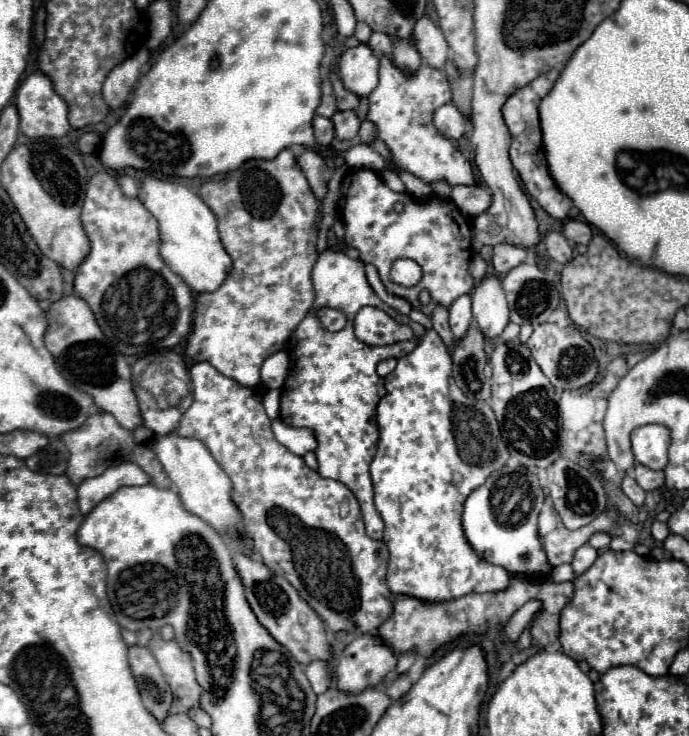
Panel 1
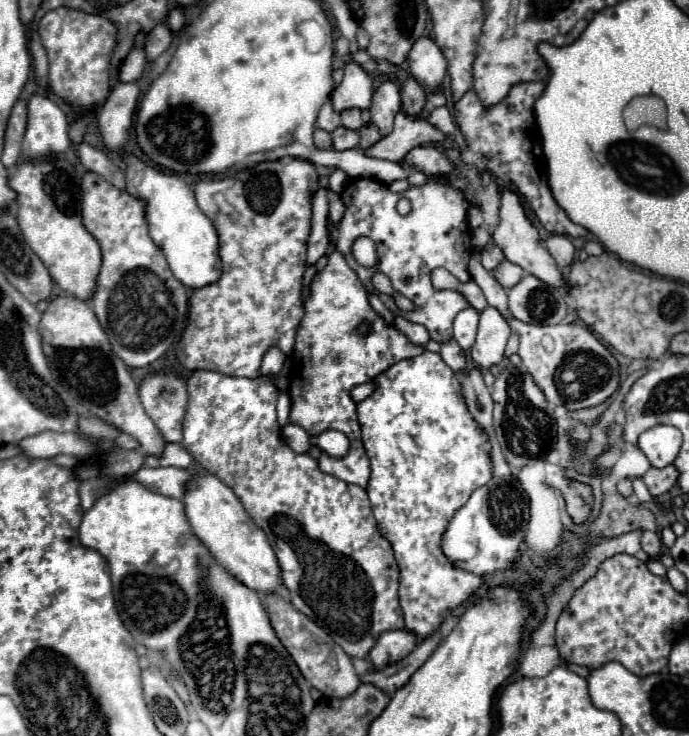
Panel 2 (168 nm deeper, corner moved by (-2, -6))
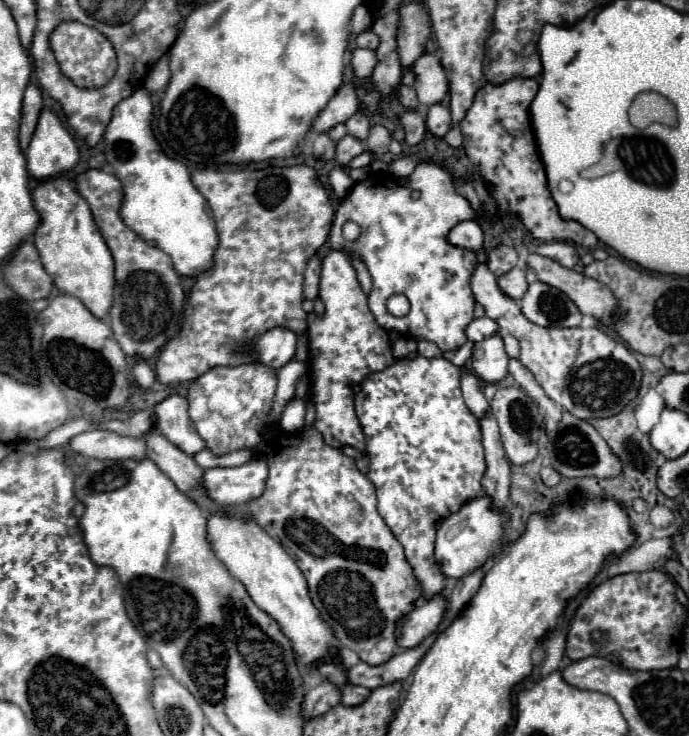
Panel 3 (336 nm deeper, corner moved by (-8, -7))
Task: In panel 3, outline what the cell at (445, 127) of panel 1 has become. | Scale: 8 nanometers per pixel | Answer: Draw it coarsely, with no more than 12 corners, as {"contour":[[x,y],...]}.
{"contour":[[443,104],[431,106],[425,124],[431,134],[451,130],[451,112]]}

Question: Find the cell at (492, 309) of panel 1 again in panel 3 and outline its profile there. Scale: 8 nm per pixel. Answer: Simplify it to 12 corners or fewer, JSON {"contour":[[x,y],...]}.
{"contour":[[501,334],[473,348],[473,372],[487,384],[507,376]]}

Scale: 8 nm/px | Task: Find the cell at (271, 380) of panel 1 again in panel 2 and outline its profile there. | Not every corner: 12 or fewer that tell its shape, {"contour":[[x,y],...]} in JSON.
{"contour":[[279,349],[263,357],[261,375],[277,379],[285,357]]}

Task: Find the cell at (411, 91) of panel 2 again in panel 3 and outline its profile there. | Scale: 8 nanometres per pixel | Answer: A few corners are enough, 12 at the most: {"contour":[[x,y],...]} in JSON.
{"contour":[[405,110],[401,124],[405,144],[415,146],[425,136],[425,118]]}

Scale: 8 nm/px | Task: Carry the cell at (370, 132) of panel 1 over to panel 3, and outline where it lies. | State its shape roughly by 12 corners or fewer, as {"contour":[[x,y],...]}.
{"contour":[[371,128],[367,148],[385,154],[391,142],[387,128]]}

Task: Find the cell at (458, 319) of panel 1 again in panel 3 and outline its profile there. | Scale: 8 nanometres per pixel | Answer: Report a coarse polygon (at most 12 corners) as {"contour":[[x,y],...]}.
{"contour":[[483,316],[467,326],[471,342],[497,334],[495,320]]}

